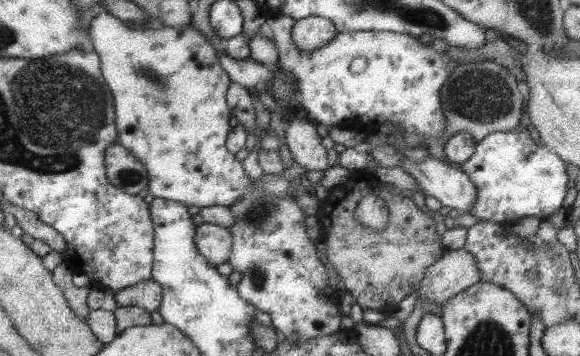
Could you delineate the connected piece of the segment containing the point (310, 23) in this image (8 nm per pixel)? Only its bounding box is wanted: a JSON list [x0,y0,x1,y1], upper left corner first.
[292,16,337,52]

